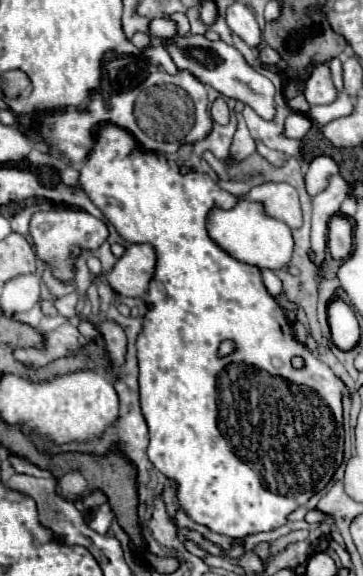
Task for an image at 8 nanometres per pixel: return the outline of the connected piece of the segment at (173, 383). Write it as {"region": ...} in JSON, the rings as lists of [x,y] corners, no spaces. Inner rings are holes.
{"region":[[[101,122],[93,128],[93,148],[81,168],[79,176],[79,186],[83,192],[91,198],[91,202],[105,214],[105,218],[117,228],[117,232],[129,242],[129,244],[151,244],[157,252],[157,270],[155,276],[149,284],[149,292],[145,296],[147,304],[147,314],[143,318],[143,330],[137,336],[137,360],[139,360],[139,390],[141,390],[141,410],[145,416],[145,422],[149,426],[149,460],[155,464],[157,470],[161,470],[167,478],[175,480],[179,490],[179,504],[181,508],[199,524],[209,526],[213,532],[227,534],[233,538],[241,538],[247,534],[255,534],[261,530],[273,530],[279,528],[287,522],[287,514],[293,512],[297,506],[305,506],[307,500],[323,490],[337,468],[343,462],[343,396],[347,394],[345,382],[327,366],[323,364],[309,348],[305,348],[293,332],[291,322],[285,318],[281,306],[275,302],[275,298],[267,292],[261,272],[257,266],[243,264],[229,256],[225,250],[221,250],[215,240],[211,240],[207,232],[207,216],[213,208],[221,210],[231,210],[237,206],[237,198],[223,188],[219,188],[217,182],[213,182],[207,174],[201,174],[197,170],[189,170],[187,176],[181,174],[181,166],[177,162],[171,162],[165,154],[155,152],[155,150],[143,150],[137,138],[133,134],[117,124],[111,122]],[[231,338],[237,344],[237,350],[227,356],[227,358],[217,358],[217,346],[221,340]],[[293,356],[303,356],[305,358],[305,368],[303,370],[293,370],[291,368],[291,358]],[[225,376],[225,400],[221,400],[219,394],[219,380]]]}

